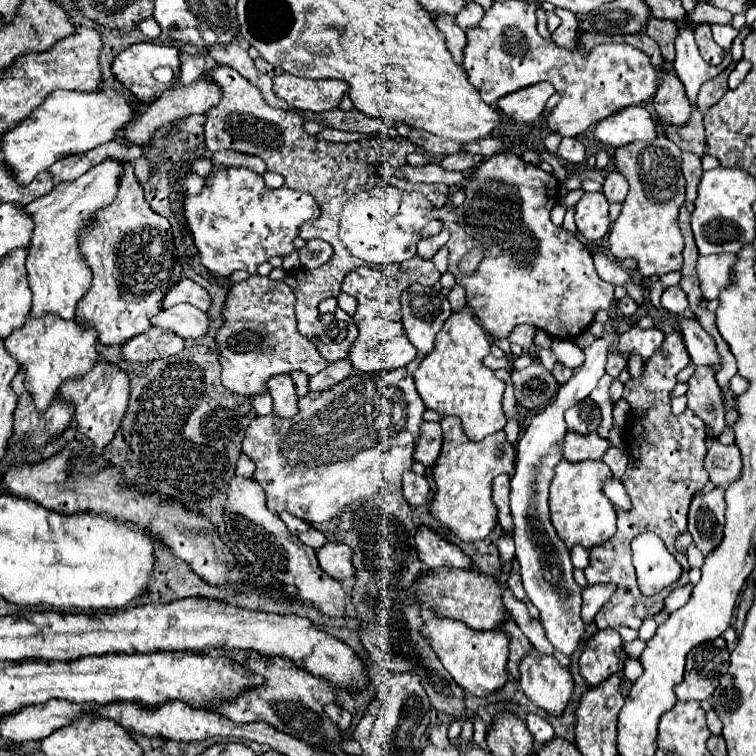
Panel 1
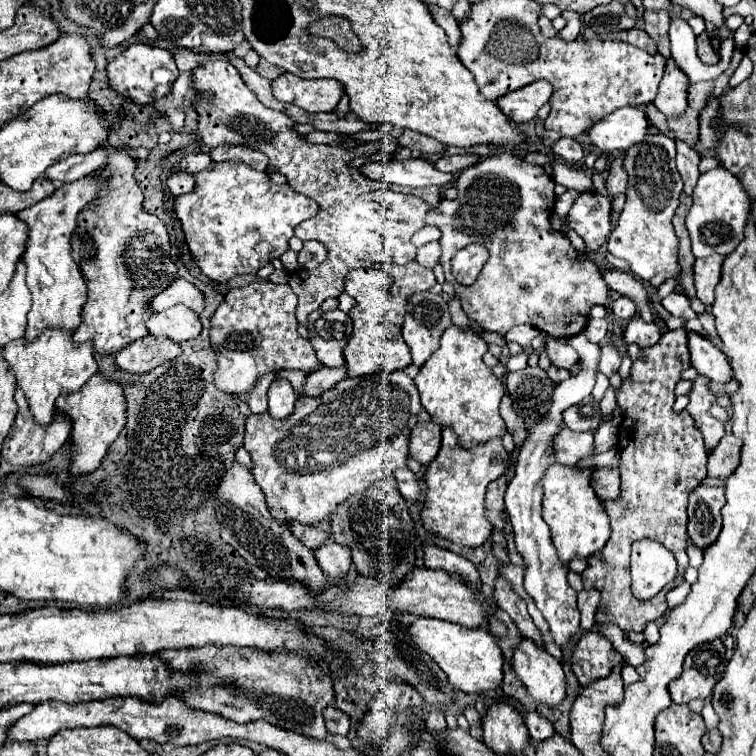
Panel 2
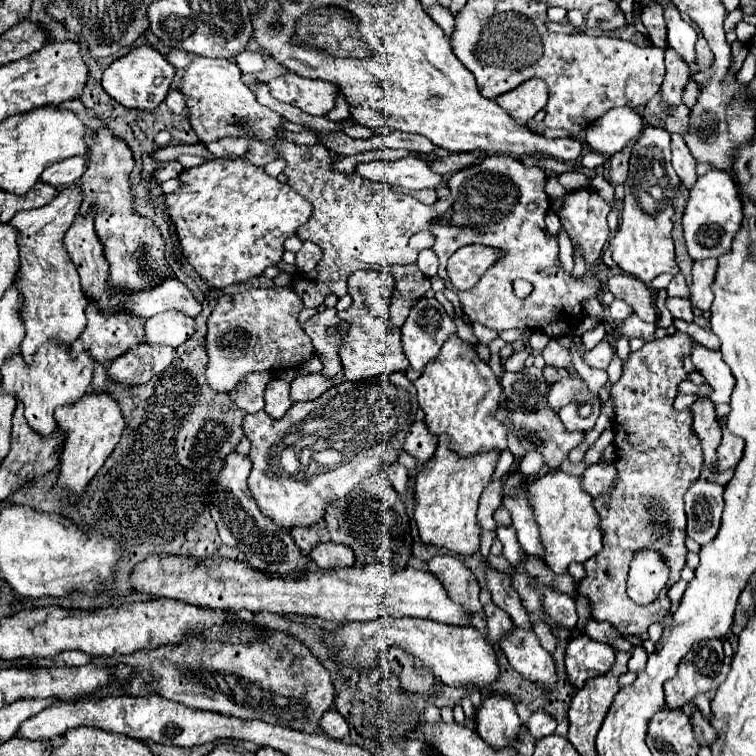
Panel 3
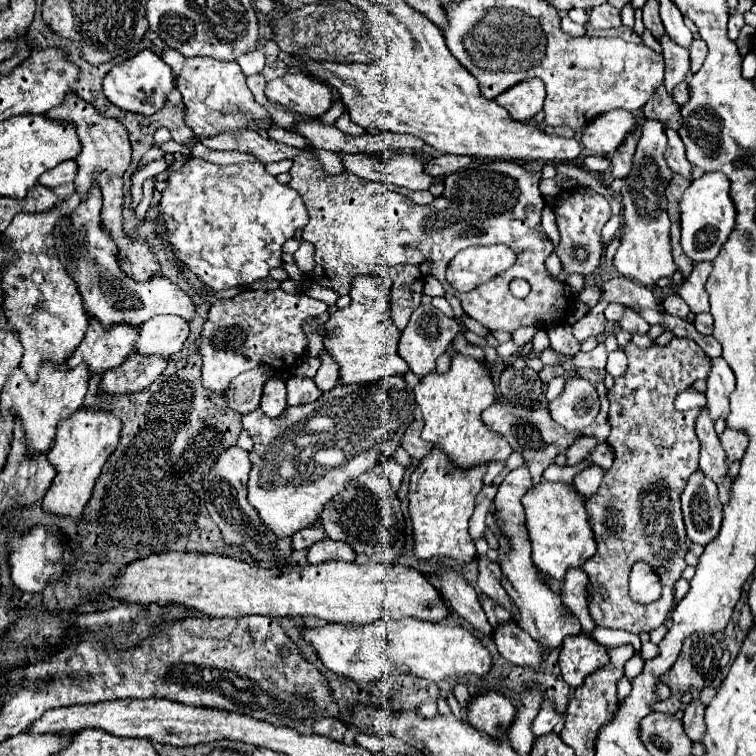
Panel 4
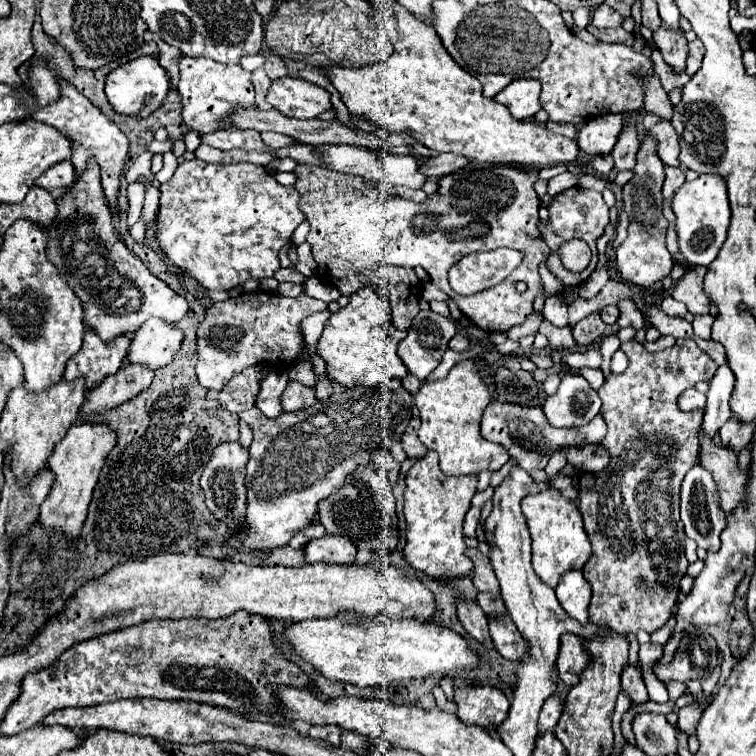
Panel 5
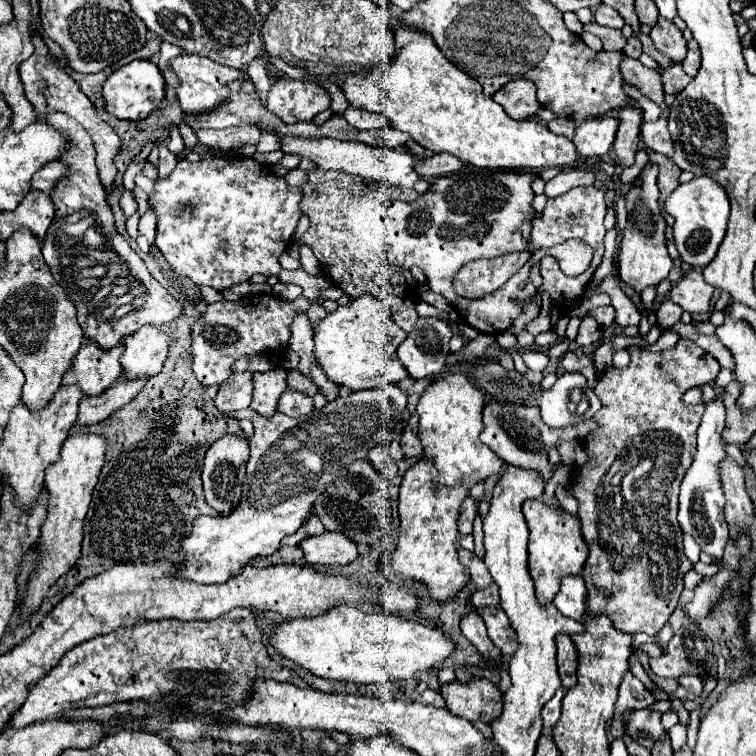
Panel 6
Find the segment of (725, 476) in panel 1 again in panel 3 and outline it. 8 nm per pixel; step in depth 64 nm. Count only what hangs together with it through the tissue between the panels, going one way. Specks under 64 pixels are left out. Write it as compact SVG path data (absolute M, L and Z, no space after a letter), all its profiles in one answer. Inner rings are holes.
M726 418L718 419L719 424L722 426L722 444L718 448L718 466L716 472L726 472L728 468L736 466L742 458L744 452L744 440L740 440L740 436L734 436L732 432L728 432L726 428Z

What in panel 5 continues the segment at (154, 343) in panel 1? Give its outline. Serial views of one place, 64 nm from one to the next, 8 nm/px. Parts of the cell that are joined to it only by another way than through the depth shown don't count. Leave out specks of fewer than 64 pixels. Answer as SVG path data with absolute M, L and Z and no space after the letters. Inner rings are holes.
M126 364L120 372L116 372L116 376L108 376L100 388L94 388L90 394L86 394L80 410L84 414L104 414L144 392L152 382L152 376L154 372L144 366Z

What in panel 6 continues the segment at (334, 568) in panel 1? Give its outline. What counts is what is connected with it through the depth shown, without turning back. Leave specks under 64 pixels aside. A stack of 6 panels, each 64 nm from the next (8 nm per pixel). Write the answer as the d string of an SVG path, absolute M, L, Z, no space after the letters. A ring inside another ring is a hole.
M336 532L308 536L300 542L300 550L304 552L304 560L310 566L346 566L358 556L356 544L344 534Z

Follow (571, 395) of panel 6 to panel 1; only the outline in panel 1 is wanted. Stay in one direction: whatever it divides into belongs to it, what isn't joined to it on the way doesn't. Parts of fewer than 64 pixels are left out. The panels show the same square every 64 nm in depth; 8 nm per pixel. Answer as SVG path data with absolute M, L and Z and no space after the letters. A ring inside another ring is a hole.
M590 398L568 408L564 418L566 418L568 428L572 428L574 432L580 432L580 434L594 432L600 426L600 420L602 420L598 404L594 404Z

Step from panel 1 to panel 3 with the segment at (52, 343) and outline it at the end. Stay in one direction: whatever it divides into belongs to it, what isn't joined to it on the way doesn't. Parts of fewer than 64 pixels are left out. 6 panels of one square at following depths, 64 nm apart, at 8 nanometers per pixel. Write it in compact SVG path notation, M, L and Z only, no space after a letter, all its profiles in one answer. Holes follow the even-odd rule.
M48 344L48 348L40 348L32 364L24 364L22 356L14 356L12 360L8 360L8 364L4 364L2 372L4 394L10 394L24 404L26 422L40 436L54 434L56 430L54 410L58 406L72 406L74 402L78 402L88 392L94 370L94 362L88 360L86 352L80 354L76 360L72 360L70 352L60 352L60 348L50 346L52 344Z

